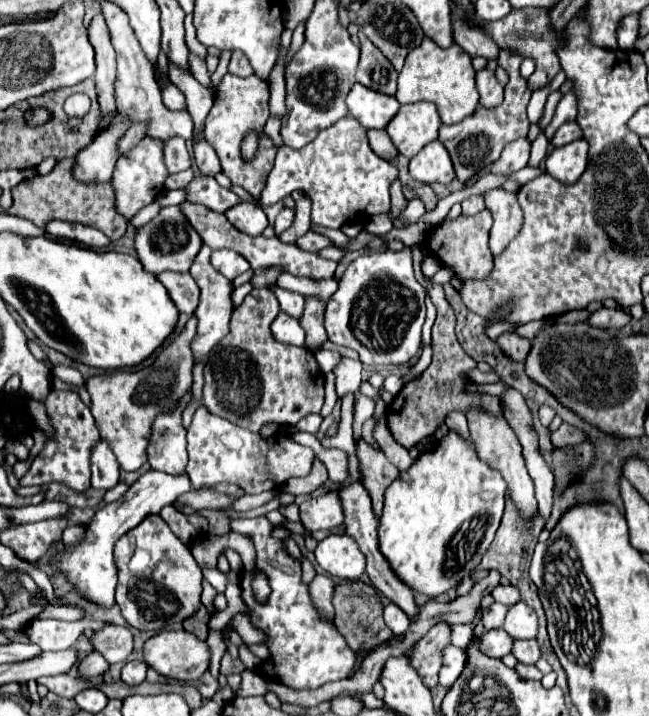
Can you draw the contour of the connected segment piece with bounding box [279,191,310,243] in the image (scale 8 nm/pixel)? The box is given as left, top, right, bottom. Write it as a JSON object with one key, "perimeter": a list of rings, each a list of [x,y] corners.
{"perimeter":[[[294,191],[292,199],[296,201],[296,217],[294,223],[279,236],[284,243],[295,243],[310,229],[310,199],[302,191]]]}

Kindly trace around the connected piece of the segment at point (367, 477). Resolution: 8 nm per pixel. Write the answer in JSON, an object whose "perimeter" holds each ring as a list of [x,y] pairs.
{"perimeter":[[[366,441],[358,443],[358,461],[360,461],[360,475],[364,481],[364,487],[368,489],[374,505],[376,517],[382,513],[384,503],[384,491],[386,487],[400,475],[400,471],[386,459],[382,451],[374,451]]]}

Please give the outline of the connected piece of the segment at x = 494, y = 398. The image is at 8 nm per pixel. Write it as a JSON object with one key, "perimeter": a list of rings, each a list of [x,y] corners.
{"perimeter":[[[426,277],[426,281],[428,281],[428,295],[438,309],[438,317],[432,327],[432,351],[434,351],[432,363],[420,377],[416,377],[408,385],[404,385],[402,391],[394,397],[390,409],[386,409],[388,429],[394,435],[394,439],[400,445],[404,445],[406,449],[416,445],[420,439],[434,435],[436,427],[444,423],[444,419],[450,411],[466,413],[470,407],[474,407],[474,409],[486,409],[496,415],[504,415],[504,407],[502,407],[502,401],[498,395],[468,391],[468,385],[472,385],[472,381],[468,379],[468,371],[472,371],[476,367],[476,361],[466,355],[466,351],[462,349],[462,345],[456,339],[456,333],[454,333],[456,315],[454,315],[454,309],[450,307],[450,303],[446,301],[442,285],[432,283],[428,277]]]}

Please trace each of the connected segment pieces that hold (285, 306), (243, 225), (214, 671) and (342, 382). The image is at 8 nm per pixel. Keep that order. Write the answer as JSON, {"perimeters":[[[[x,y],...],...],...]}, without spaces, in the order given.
{"perimeters":[[[[280,287],[274,289],[274,295],[278,297],[282,311],[286,311],[288,315],[292,315],[292,317],[296,317],[296,319],[302,317],[302,313],[304,313],[304,303],[306,303],[306,299],[304,299],[302,295],[292,293],[292,291],[286,291],[286,289],[280,289]]],[[[246,201],[228,209],[226,217],[238,231],[252,235],[252,237],[262,235],[262,231],[268,227],[268,219],[266,219],[264,209],[260,205],[246,203]]],[[[209,630],[206,643],[209,646],[211,653],[209,664],[214,664],[214,668],[210,668],[210,672],[212,675],[214,675],[214,677],[218,677],[220,673],[220,661],[227,649],[221,632],[216,630]]],[[[342,357],[340,363],[334,367],[334,375],[336,375],[336,393],[342,399],[346,393],[356,395],[358,387],[360,387],[360,371],[362,371],[362,363],[360,361],[352,361]]]]}

